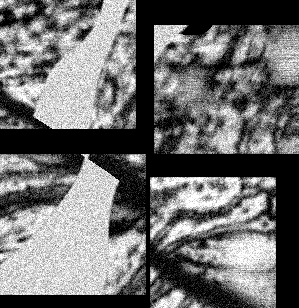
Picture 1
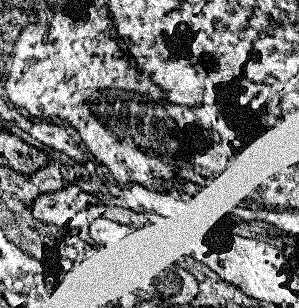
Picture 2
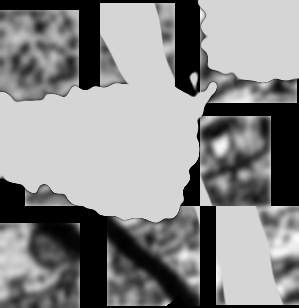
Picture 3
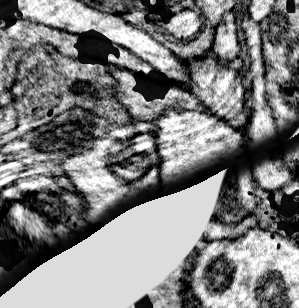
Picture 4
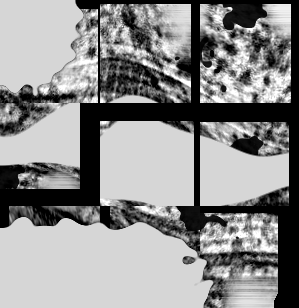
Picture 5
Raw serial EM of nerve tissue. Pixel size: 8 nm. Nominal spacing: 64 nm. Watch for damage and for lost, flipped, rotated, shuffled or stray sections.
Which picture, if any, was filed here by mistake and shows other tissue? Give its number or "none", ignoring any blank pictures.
4

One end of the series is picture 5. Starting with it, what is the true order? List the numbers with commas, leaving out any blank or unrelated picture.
5, 2, 1, 3

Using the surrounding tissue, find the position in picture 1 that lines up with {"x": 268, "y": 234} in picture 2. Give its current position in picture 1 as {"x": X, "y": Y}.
{"x": 33, "y": 198}

